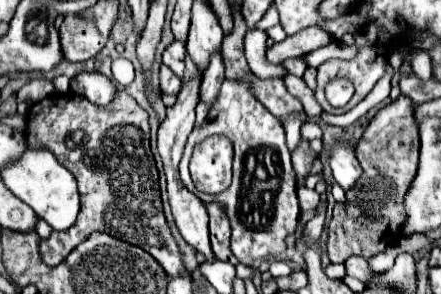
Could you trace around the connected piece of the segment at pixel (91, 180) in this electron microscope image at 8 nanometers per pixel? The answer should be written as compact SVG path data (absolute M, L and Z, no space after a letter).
M116 90L114 102L108 106L94 106L86 98L78 94L58 94L44 98L40 102L34 102L28 108L26 114L28 122L28 144L30 146L44 146L54 152L58 162L68 168L78 182L80 192L80 214L70 230L56 232L52 230L46 240L40 240L40 258L46 266L58 266L82 240L86 240L92 232L106 232L114 238L126 240L128 244L144 248L148 254L152 254L166 270L168 276L176 278L180 274L190 274L184 266L182 252L170 232L170 226L166 222L162 200L160 200L160 186L158 186L158 170L154 156L150 152L150 128L148 128L148 114L136 104L136 100L126 94L124 90Z

